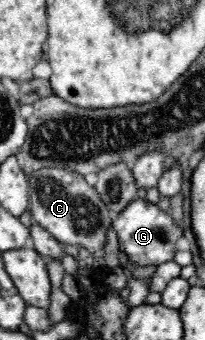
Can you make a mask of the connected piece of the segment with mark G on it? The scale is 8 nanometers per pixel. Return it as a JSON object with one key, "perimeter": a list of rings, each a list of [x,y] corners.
{"perimeter":[[[140,199],[132,201],[123,211],[115,214],[113,228],[118,236],[119,251],[126,255],[132,265],[140,267],[157,266],[172,260],[177,252],[175,243],[183,235],[182,228],[174,223],[170,214]]]}

